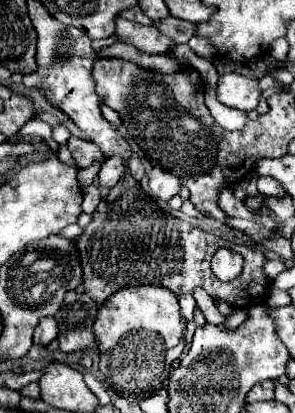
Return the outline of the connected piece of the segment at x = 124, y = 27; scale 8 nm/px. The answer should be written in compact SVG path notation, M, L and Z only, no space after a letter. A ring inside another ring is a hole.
M115 18L115 34L119 42L131 44L141 52L147 54L167 54L175 48L175 42L163 36L157 28L153 26L143 26L137 22L129 22L125 18Z

